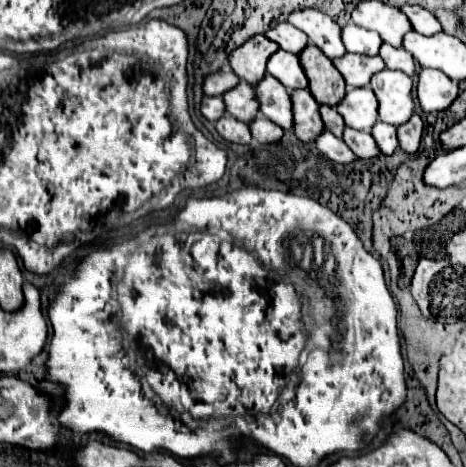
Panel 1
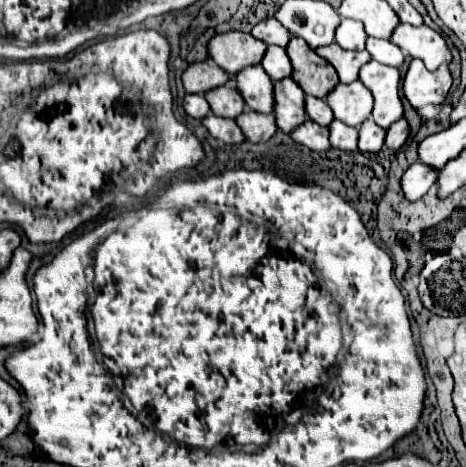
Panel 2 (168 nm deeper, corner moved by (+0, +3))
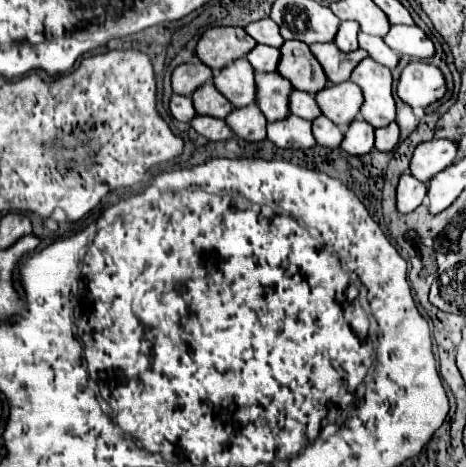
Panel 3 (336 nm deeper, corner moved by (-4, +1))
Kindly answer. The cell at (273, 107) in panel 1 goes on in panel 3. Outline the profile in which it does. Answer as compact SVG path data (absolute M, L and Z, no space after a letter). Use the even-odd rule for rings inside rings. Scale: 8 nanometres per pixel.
M238 58L220 72L214 72L212 84L234 108L254 102L254 68L246 58Z

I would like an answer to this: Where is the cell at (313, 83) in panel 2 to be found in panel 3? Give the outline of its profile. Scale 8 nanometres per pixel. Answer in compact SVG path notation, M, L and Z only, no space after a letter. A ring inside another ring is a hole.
M288 40L280 46L280 62L276 72L290 80L292 88L308 94L316 94L326 86L326 76L318 66L314 54L310 54L308 44L298 40Z

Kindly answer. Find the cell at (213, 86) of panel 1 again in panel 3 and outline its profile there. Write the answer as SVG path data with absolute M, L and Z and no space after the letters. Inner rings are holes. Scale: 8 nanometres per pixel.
M192 58L190 62L184 62L172 70L172 90L174 94L190 96L192 90L202 86L212 78L212 70L204 66L200 60Z

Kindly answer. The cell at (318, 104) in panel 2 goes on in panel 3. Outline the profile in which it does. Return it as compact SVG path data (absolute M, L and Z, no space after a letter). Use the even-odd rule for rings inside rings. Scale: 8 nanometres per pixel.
M300 90L290 92L288 108L290 108L290 114L300 116L304 120L314 120L314 118L318 118L322 114L318 110L318 104L314 102L314 96L308 94L308 92L300 92Z

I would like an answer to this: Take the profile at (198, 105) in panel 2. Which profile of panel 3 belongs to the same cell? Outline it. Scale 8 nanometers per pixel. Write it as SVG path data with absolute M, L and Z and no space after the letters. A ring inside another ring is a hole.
M172 94L170 98L170 114L180 120L180 122L190 122L190 118L194 116L194 106L190 102L188 96L178 96L178 94Z

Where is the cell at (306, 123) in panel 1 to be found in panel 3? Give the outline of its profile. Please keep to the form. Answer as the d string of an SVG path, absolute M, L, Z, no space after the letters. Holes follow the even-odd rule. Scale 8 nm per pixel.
M256 72L256 106L262 110L268 122L284 118L288 114L288 96L290 96L290 82L282 78L278 72L260 74Z

